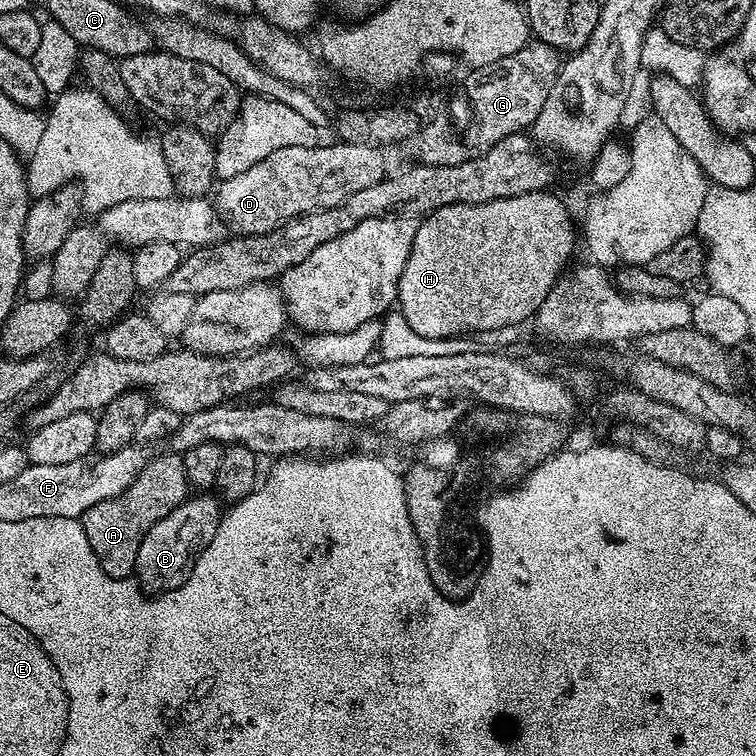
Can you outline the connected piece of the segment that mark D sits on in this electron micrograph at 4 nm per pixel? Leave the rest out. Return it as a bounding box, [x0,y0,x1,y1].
[214,143,384,236]

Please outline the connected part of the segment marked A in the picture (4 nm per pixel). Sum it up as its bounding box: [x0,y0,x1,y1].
[83,455,190,582]

